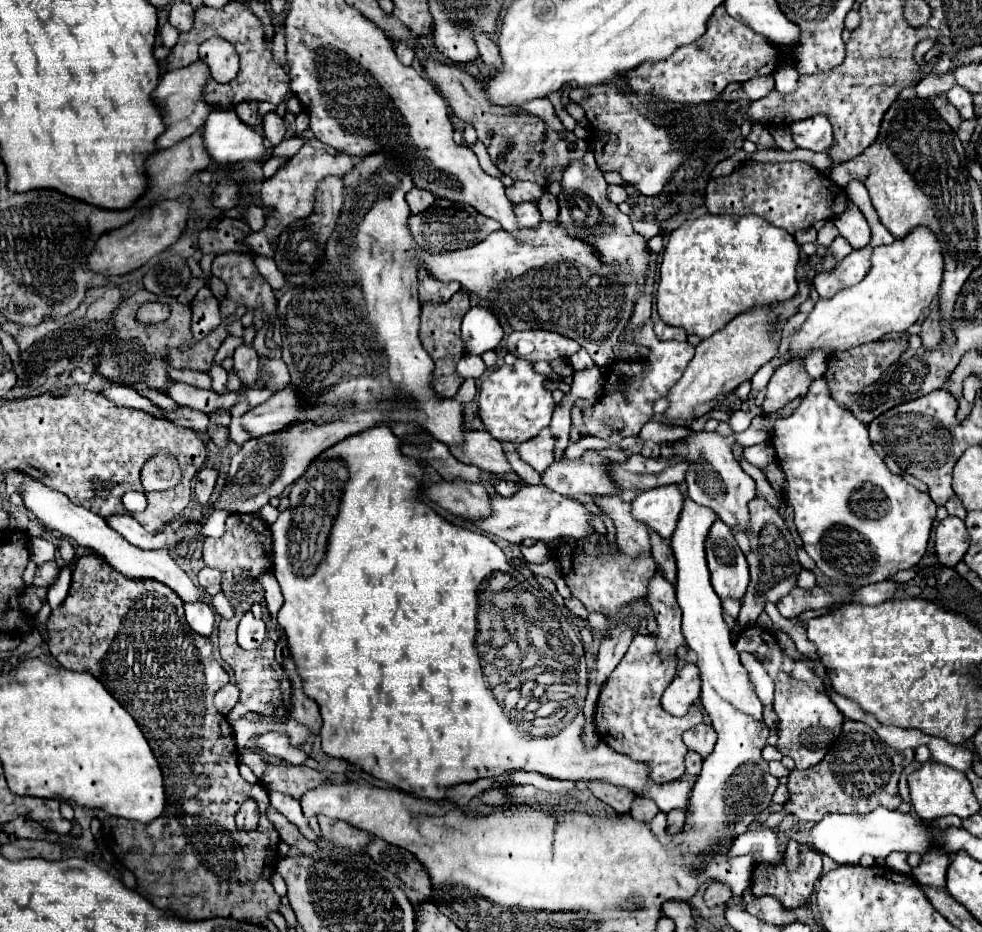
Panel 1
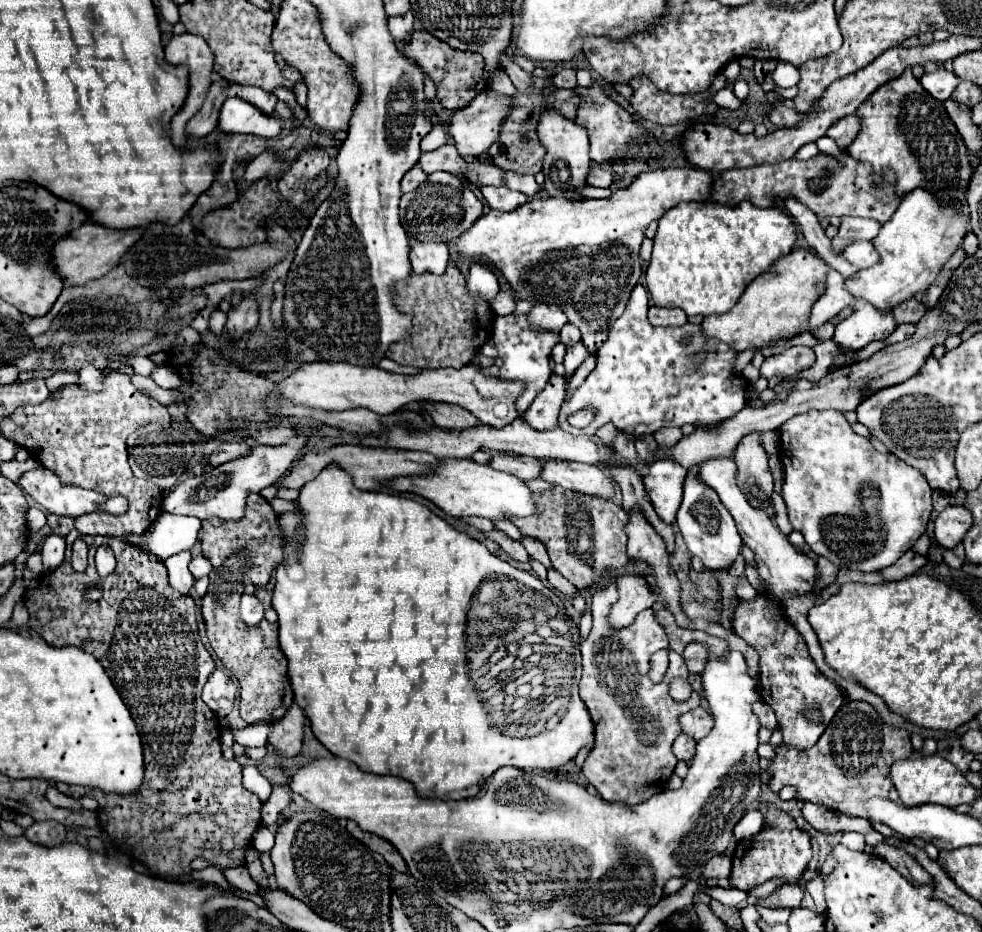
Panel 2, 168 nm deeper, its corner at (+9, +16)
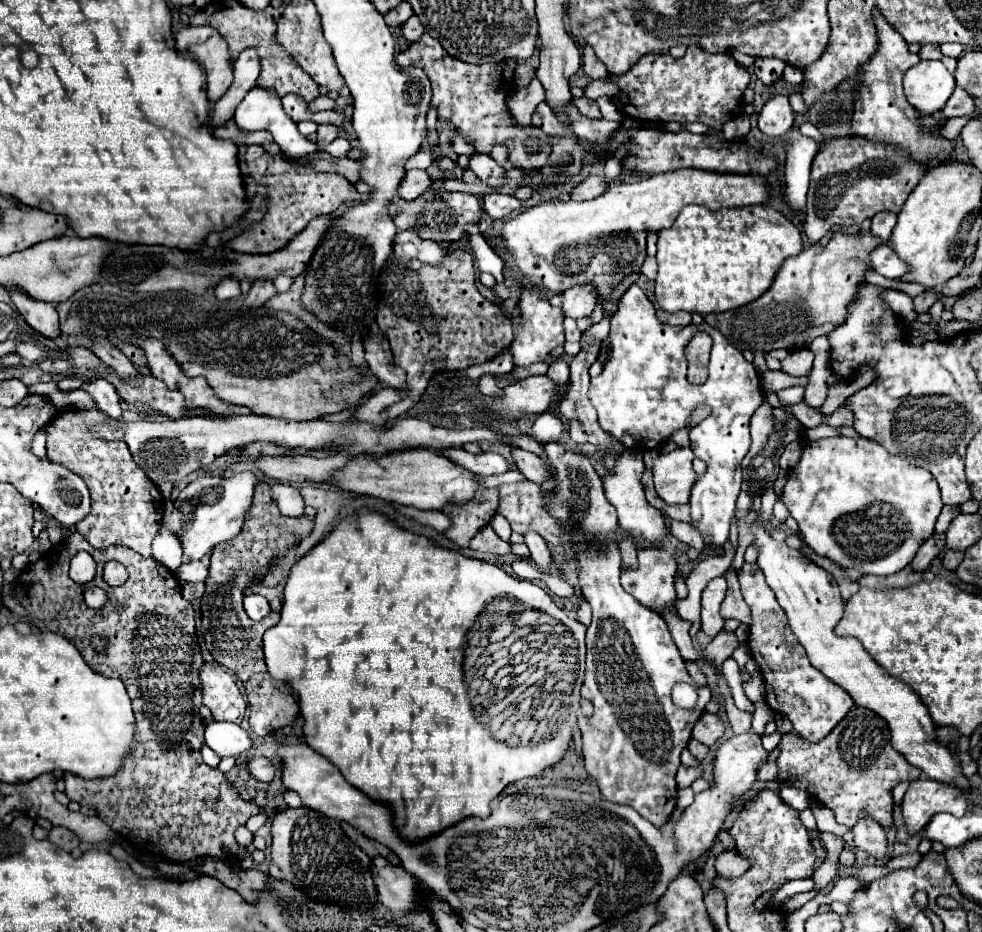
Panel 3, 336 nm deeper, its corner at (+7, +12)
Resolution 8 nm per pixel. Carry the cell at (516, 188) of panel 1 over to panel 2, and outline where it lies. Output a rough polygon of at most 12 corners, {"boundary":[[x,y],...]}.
{"boundary":[[493,164],[477,166],[473,172],[481,172],[481,184],[503,186],[505,170]]}

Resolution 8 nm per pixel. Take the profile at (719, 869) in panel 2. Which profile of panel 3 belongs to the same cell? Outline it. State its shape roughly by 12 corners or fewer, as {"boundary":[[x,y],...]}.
{"boundary":[[737,850],[717,856],[717,874],[743,876],[751,864]]}

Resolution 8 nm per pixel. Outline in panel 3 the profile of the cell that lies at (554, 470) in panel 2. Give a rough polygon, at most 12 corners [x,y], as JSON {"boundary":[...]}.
{"boundary":[[519,448],[511,452],[517,470],[531,482],[547,478],[547,466],[539,456]]}

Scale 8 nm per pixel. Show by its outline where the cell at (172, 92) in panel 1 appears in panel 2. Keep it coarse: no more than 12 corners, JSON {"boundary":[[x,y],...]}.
{"boundary":[[173,36],[169,64],[187,64],[189,94],[171,118],[171,142],[187,146],[185,122],[211,84],[213,52],[201,36]]}

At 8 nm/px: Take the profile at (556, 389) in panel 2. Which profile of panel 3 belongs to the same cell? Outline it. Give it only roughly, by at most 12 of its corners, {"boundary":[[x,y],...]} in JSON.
{"boundary":[[561,356],[549,364],[547,376],[559,384],[569,380],[569,362]]}

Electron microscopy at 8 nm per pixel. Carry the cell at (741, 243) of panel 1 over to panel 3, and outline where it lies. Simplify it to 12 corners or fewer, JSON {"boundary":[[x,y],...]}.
{"boundary":[[685,206],[659,232],[667,312],[757,300],[803,250],[771,206]]}

